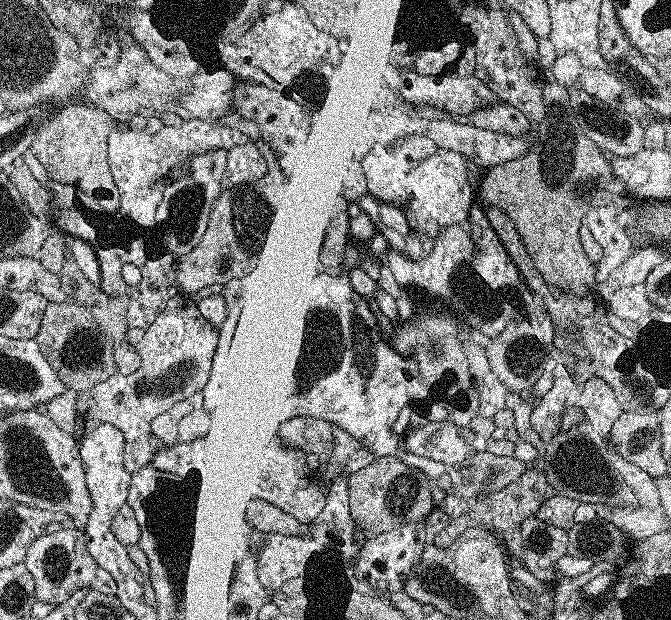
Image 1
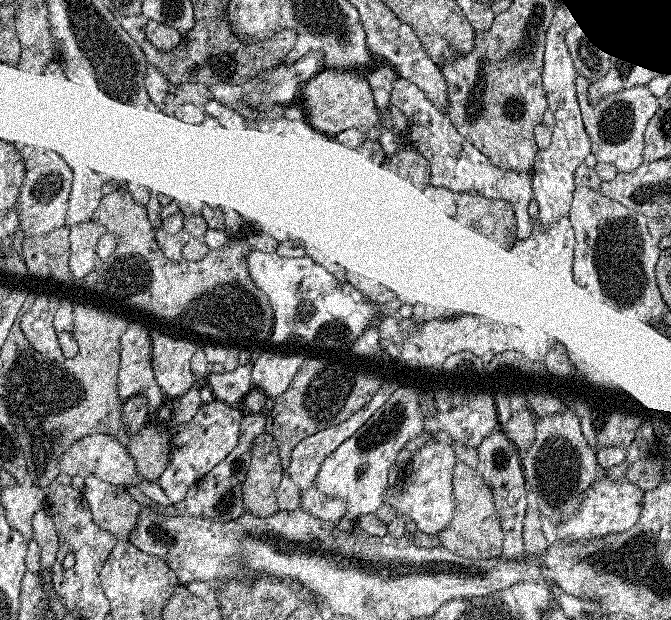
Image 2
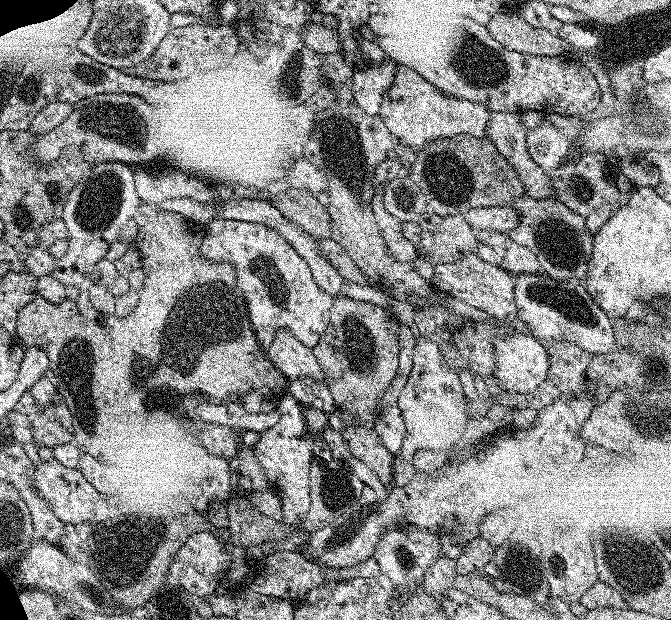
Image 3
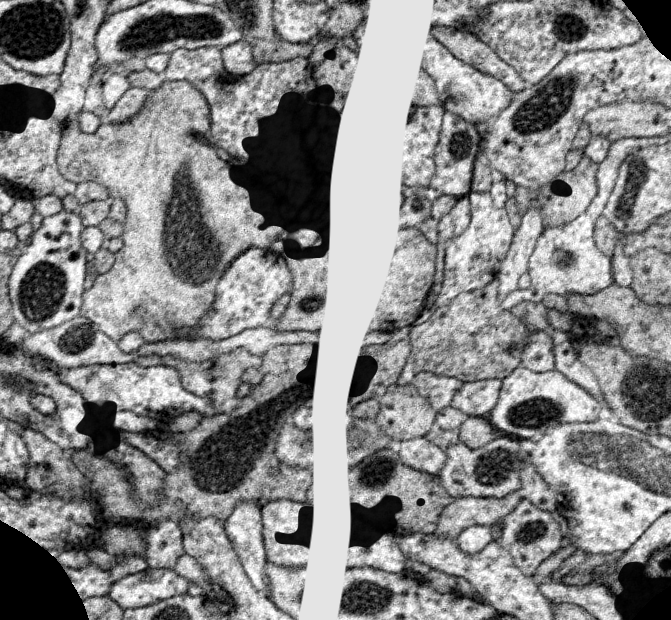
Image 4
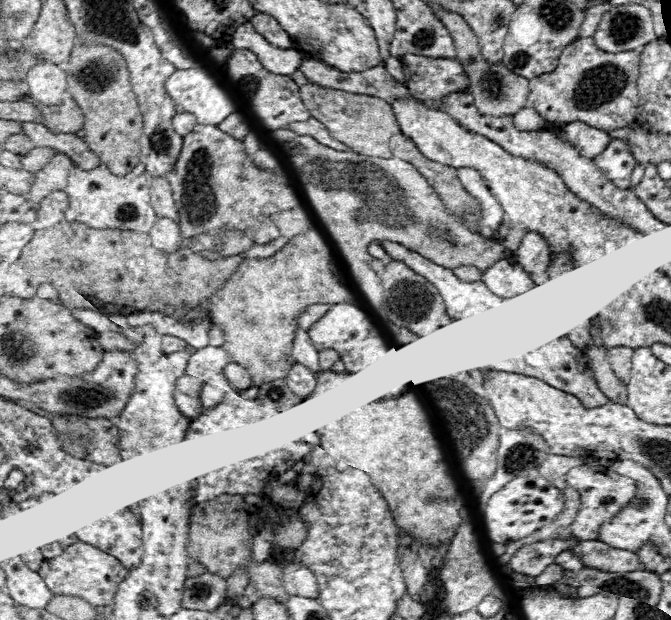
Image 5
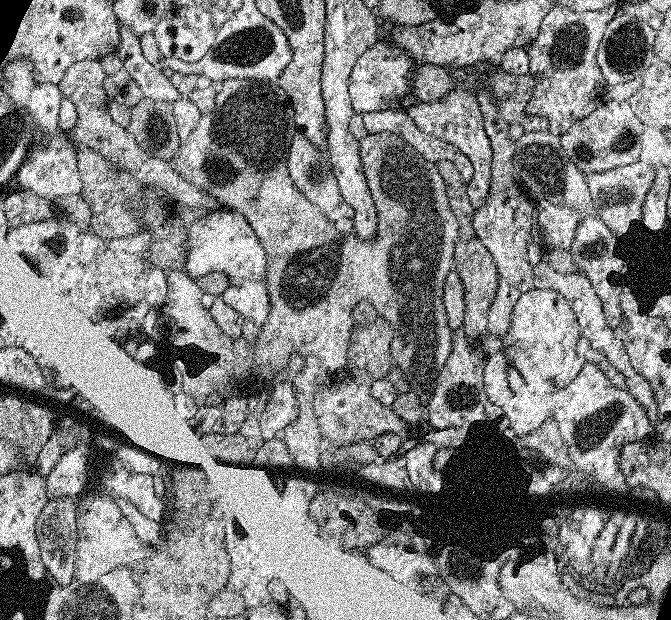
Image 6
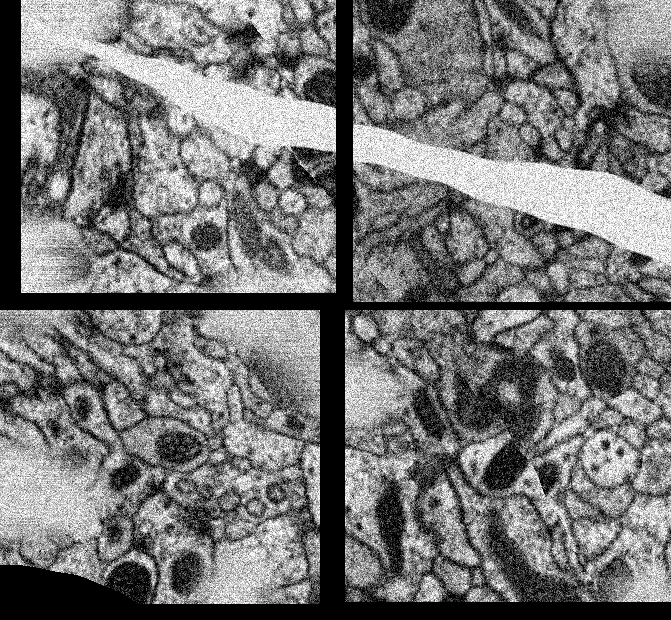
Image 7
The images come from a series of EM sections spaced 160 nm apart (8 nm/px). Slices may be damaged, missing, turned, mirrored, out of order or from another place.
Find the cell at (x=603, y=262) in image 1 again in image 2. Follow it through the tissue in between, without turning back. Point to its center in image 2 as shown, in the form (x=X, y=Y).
(x=37, y=324)

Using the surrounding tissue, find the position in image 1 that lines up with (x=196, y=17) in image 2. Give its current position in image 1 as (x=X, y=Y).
(x=529, y=541)

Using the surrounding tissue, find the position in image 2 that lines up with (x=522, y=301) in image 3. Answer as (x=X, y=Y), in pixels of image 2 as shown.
(x=481, y=460)

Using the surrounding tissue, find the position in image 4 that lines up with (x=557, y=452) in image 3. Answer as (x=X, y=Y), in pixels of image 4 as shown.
(x=595, y=282)

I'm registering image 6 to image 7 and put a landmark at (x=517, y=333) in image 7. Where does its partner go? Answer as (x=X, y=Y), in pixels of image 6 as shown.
(x=212, y=206)

